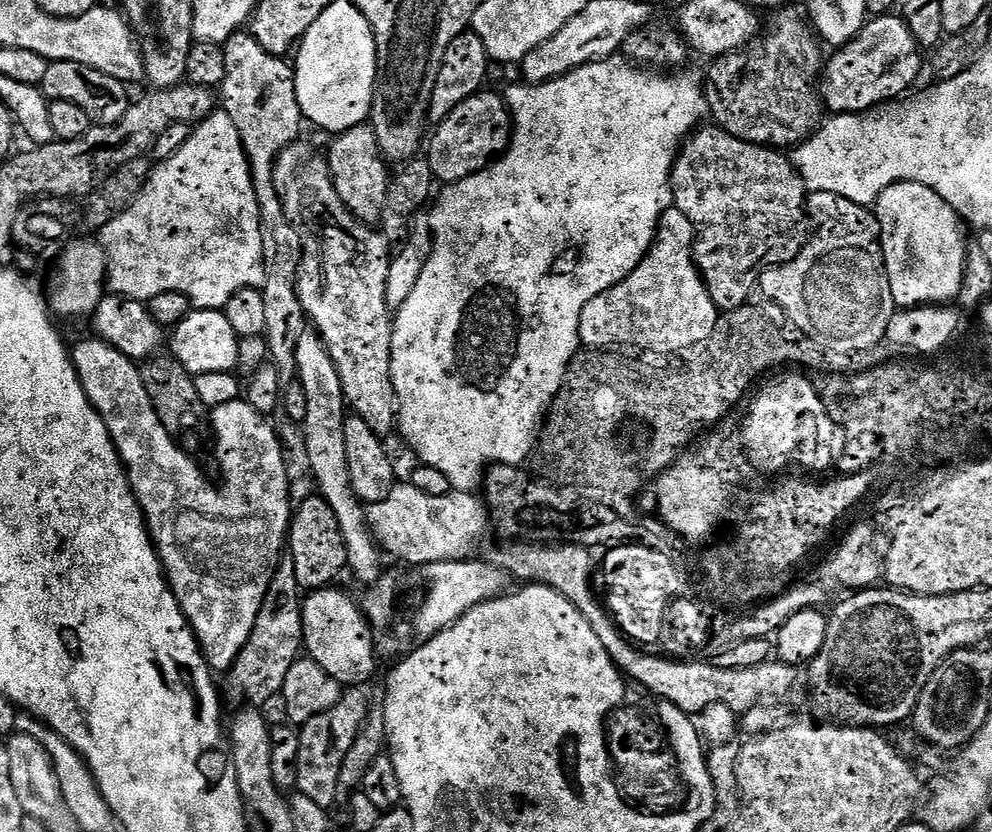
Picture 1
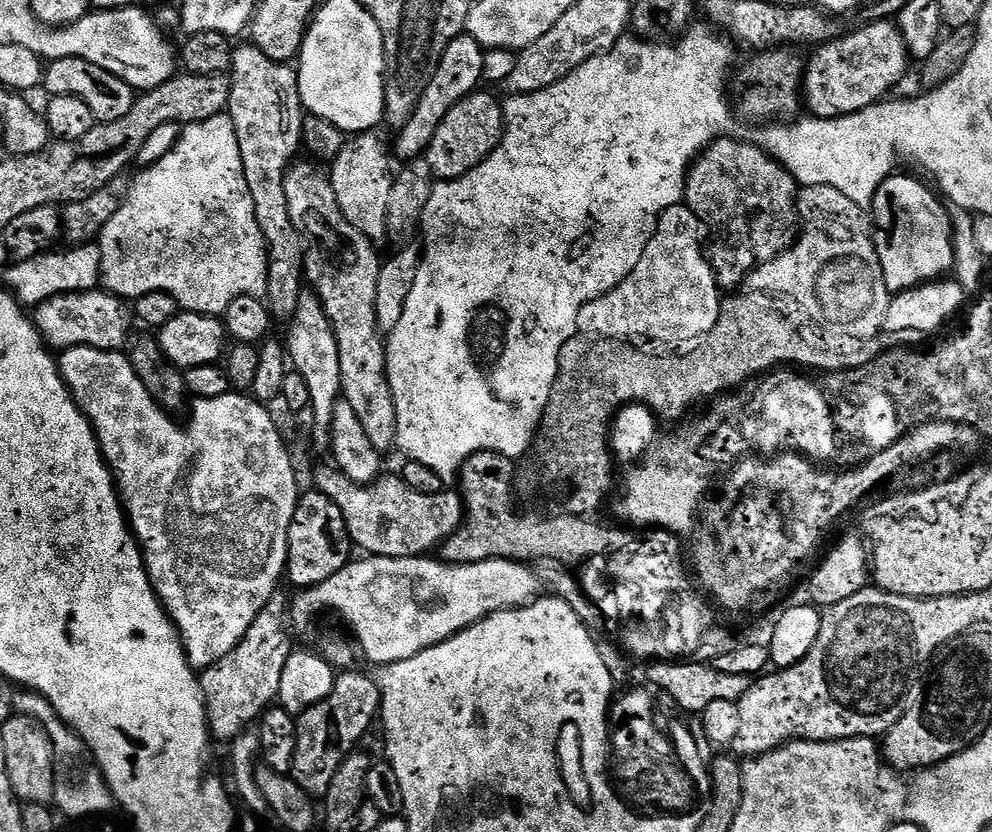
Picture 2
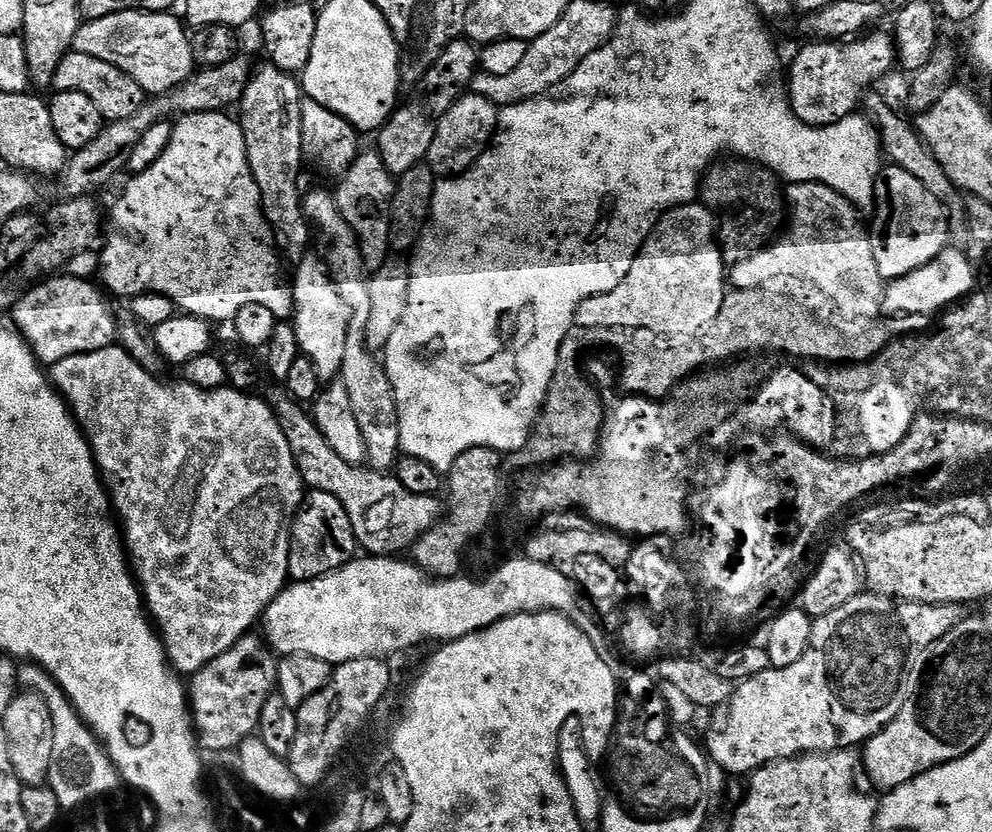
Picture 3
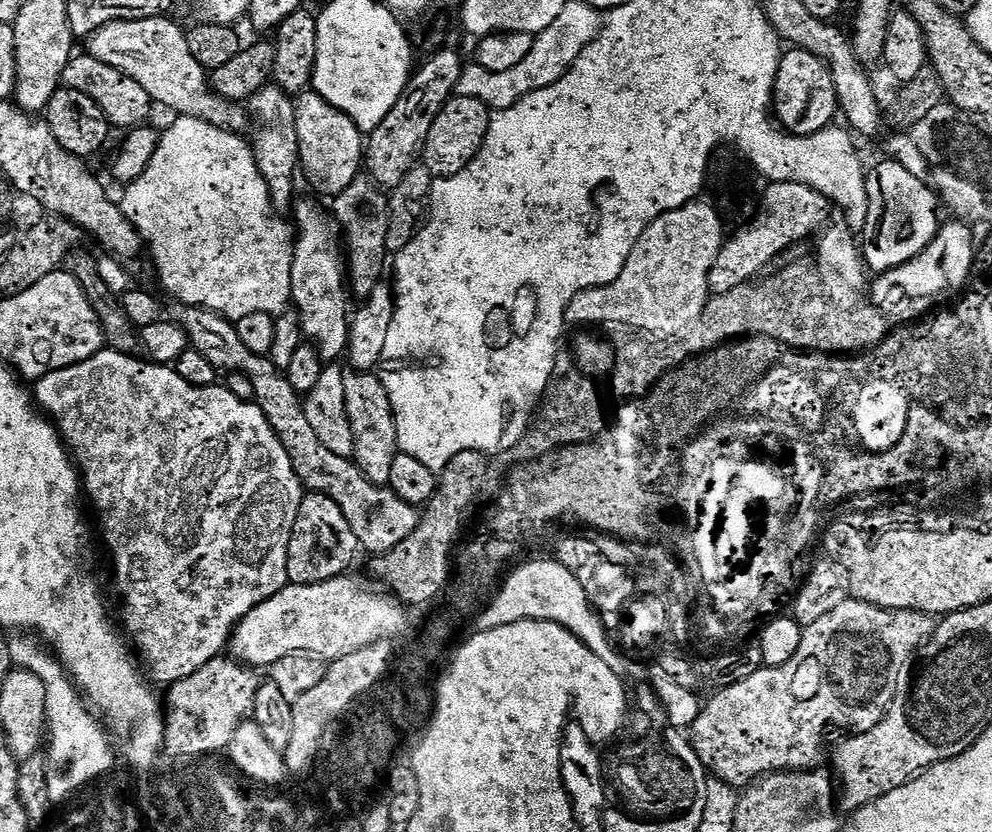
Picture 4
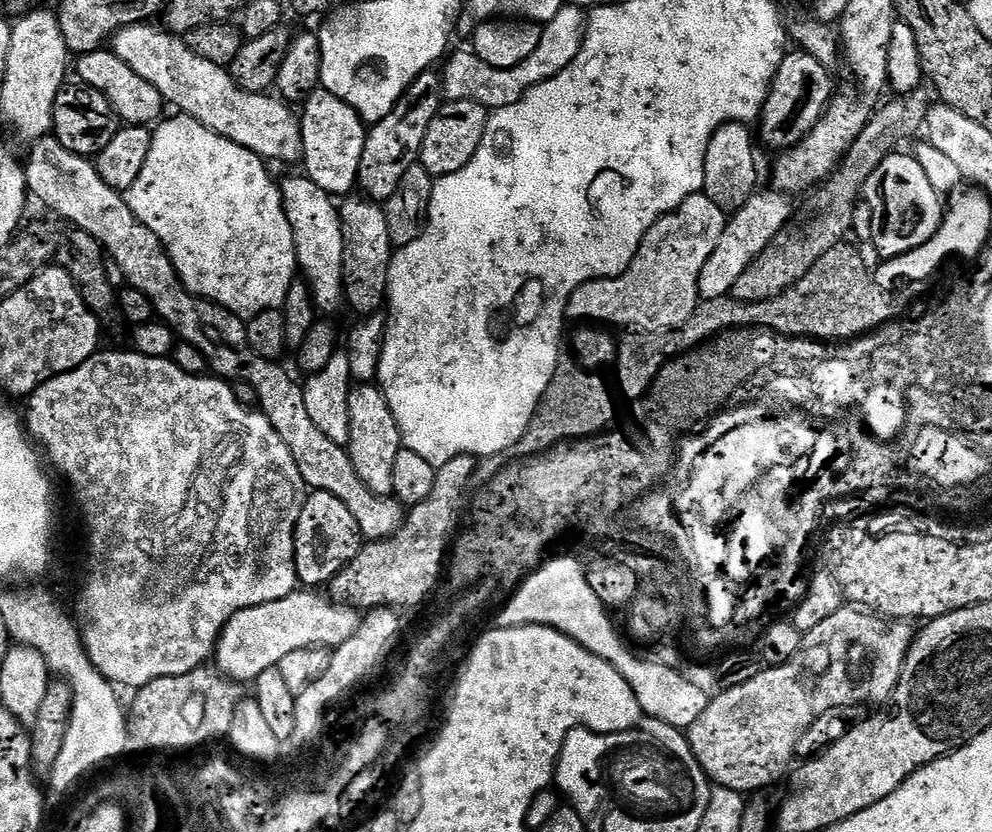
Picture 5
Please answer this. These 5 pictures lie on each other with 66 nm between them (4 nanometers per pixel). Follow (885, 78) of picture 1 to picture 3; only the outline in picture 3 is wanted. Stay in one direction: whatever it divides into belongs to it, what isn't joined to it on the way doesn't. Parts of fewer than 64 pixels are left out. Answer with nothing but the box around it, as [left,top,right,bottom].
[786,31,897,128]

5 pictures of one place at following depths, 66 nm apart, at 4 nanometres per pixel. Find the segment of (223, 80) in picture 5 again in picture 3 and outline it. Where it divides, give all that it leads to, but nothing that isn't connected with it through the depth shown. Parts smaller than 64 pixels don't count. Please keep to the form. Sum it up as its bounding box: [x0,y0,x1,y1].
[72,10,194,97]

